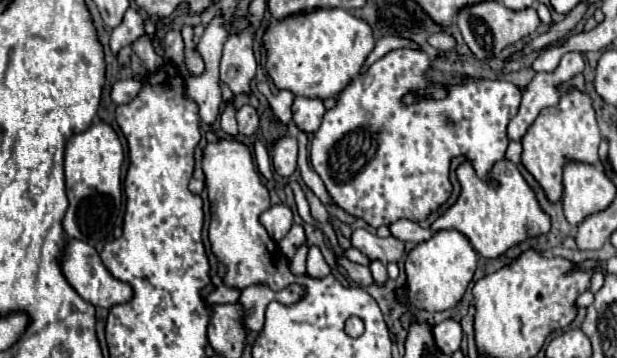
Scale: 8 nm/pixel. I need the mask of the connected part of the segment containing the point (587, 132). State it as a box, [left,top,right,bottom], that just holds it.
[522,90,600,204]

